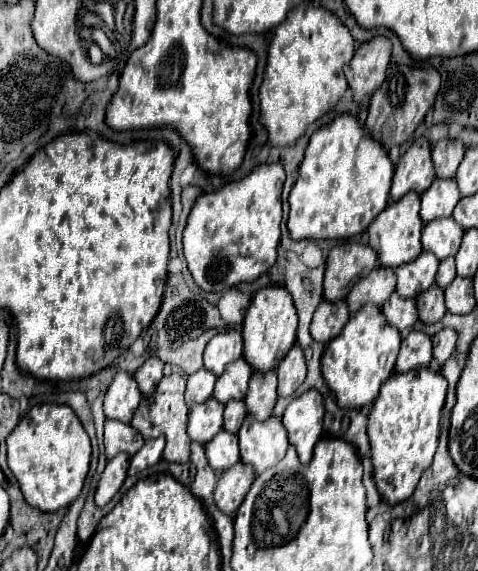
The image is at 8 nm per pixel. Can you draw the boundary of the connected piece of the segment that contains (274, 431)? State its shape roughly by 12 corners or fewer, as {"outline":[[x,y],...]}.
{"outline":[[248,414],[238,432],[240,460],[256,474],[286,456],[278,418]]}

